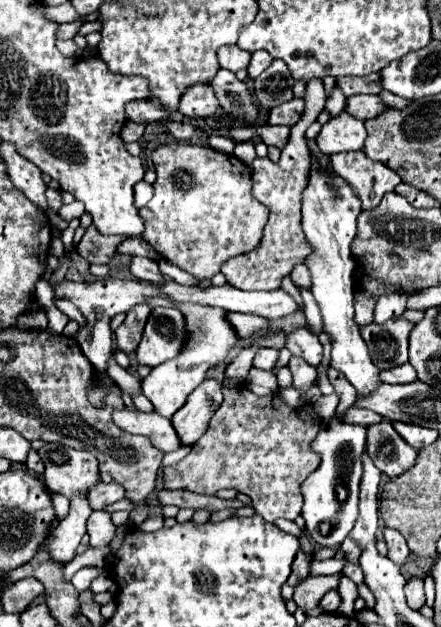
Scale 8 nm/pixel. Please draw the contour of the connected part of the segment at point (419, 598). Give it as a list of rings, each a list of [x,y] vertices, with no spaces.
[[[411,576],[407,580],[405,596],[407,596],[407,604],[413,610],[419,610],[425,604],[425,592],[423,592],[423,578],[421,576]]]

